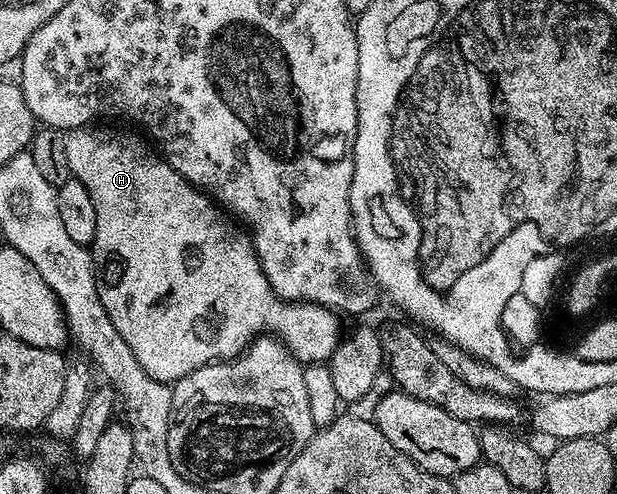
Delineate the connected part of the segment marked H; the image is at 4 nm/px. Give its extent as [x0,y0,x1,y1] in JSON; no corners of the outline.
[66,126,344,384]

